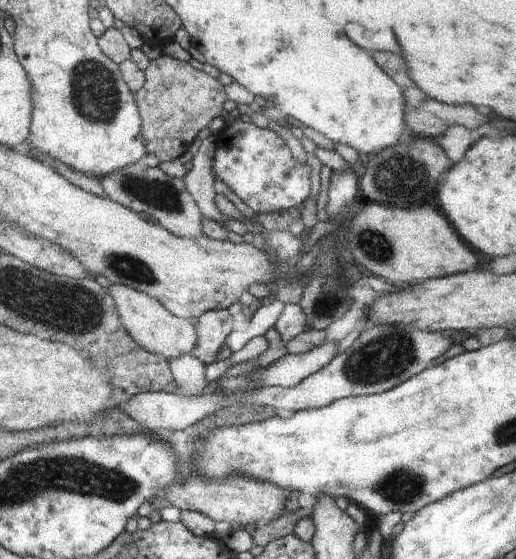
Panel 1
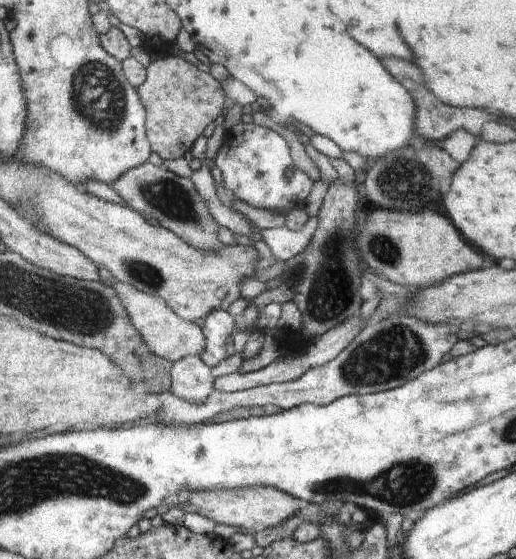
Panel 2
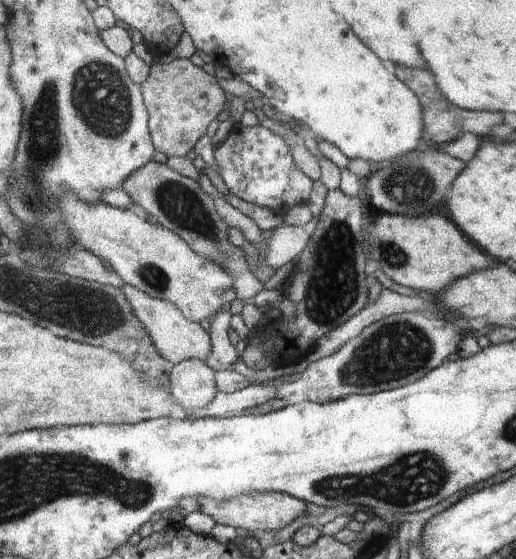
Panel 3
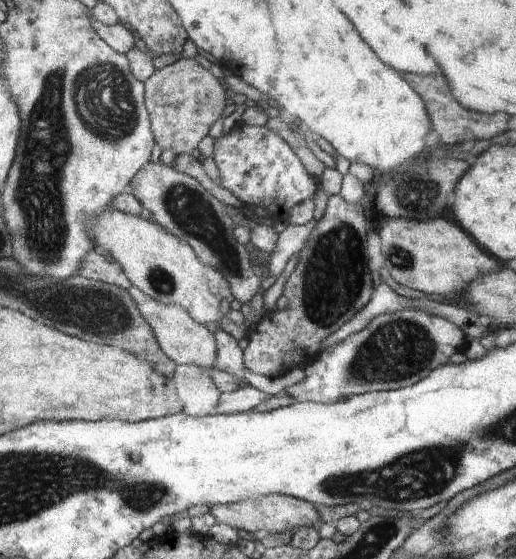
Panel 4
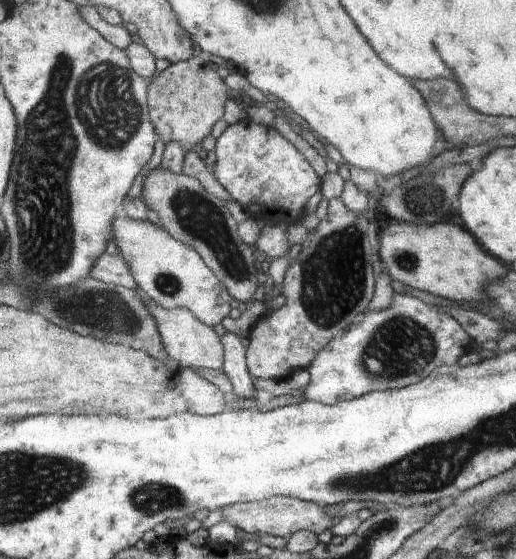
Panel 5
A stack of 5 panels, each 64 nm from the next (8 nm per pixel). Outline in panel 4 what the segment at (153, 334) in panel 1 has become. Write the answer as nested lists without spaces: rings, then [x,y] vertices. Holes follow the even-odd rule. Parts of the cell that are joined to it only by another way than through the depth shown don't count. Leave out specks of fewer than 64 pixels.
[[[132,285],[128,288],[129,293],[133,295],[134,302],[141,309],[141,313],[145,319],[153,327],[154,334],[157,335],[158,342],[161,349],[178,365],[194,364],[200,368],[214,367],[214,360],[216,360],[216,339],[214,333],[210,332],[205,325],[196,322],[190,318],[190,315],[179,304],[170,303],[162,304],[141,290]]]

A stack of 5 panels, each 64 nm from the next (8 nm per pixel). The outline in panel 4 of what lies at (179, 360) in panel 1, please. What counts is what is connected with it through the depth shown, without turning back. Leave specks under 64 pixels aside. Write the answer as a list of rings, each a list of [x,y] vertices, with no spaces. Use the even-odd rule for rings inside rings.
[[[177,365],[170,384],[184,404],[182,413],[195,417],[214,415],[221,392],[210,378],[210,368]]]

